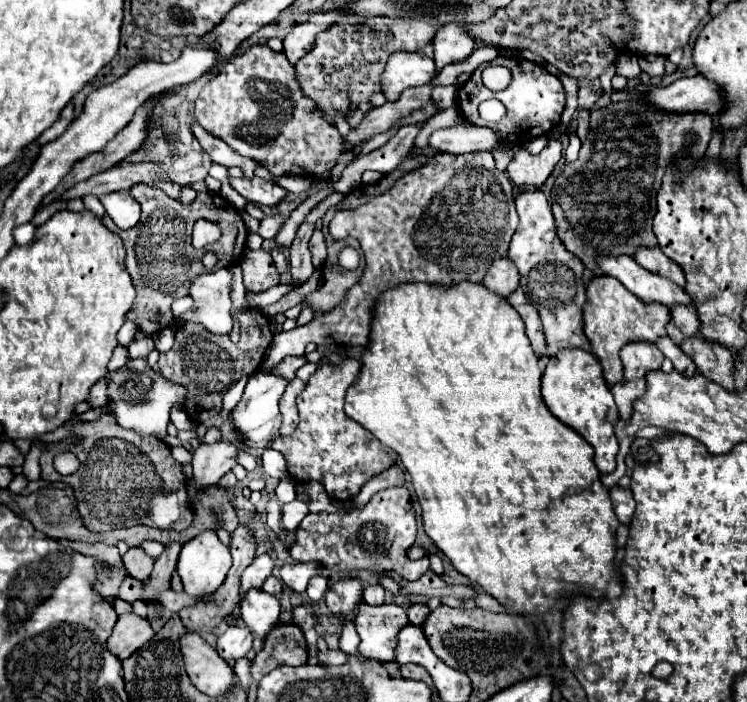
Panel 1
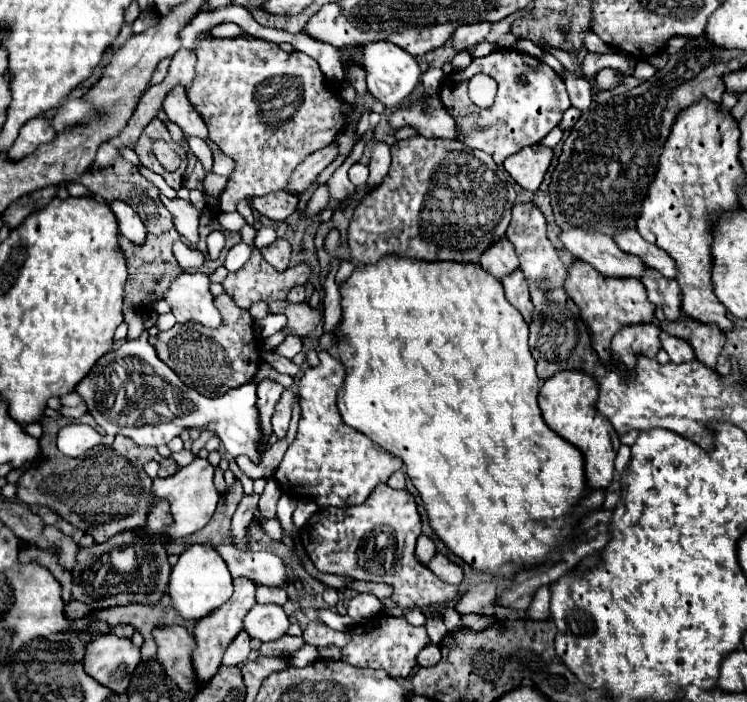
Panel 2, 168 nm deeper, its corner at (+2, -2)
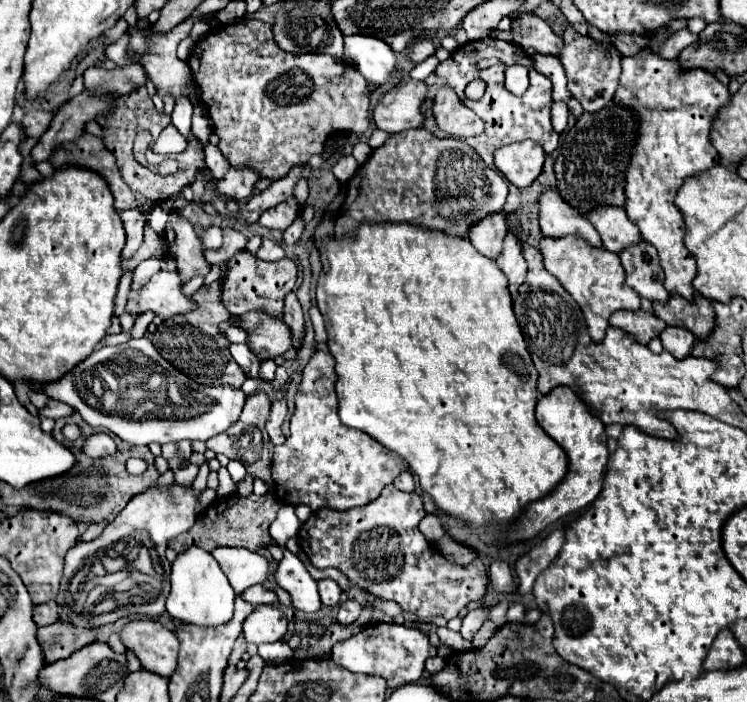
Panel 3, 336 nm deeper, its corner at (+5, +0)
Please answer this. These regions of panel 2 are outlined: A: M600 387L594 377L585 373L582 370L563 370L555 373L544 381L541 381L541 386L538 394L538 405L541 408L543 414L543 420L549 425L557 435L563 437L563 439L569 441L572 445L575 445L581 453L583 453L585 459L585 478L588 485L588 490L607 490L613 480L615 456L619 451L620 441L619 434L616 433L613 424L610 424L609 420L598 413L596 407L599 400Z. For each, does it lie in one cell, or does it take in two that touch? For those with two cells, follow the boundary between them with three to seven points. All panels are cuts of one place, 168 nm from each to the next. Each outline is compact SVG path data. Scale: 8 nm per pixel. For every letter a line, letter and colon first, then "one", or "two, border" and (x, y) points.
A: one

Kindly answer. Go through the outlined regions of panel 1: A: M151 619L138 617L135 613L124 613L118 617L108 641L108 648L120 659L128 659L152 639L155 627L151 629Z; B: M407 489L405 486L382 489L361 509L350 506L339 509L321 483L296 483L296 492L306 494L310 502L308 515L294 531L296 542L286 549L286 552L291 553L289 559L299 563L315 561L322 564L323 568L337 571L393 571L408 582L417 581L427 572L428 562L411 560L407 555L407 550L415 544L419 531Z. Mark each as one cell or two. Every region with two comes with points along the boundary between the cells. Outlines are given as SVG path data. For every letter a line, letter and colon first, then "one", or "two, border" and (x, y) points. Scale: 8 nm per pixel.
A: one
B: one

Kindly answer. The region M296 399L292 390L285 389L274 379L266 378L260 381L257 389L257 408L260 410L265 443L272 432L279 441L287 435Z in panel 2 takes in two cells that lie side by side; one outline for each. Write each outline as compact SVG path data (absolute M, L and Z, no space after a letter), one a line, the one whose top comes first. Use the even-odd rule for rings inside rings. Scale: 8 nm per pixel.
M266 378L260 381L257 389L257 408L260 410L262 430L264 430L264 442L272 434L271 417L273 416L275 405L283 394L285 387L274 381L274 379Z
M290 389L283 390L283 394L279 398L273 416L271 417L272 432L275 436L282 441L287 435L289 421L291 421L291 415L293 412L293 406L295 405L297 397L295 393Z

